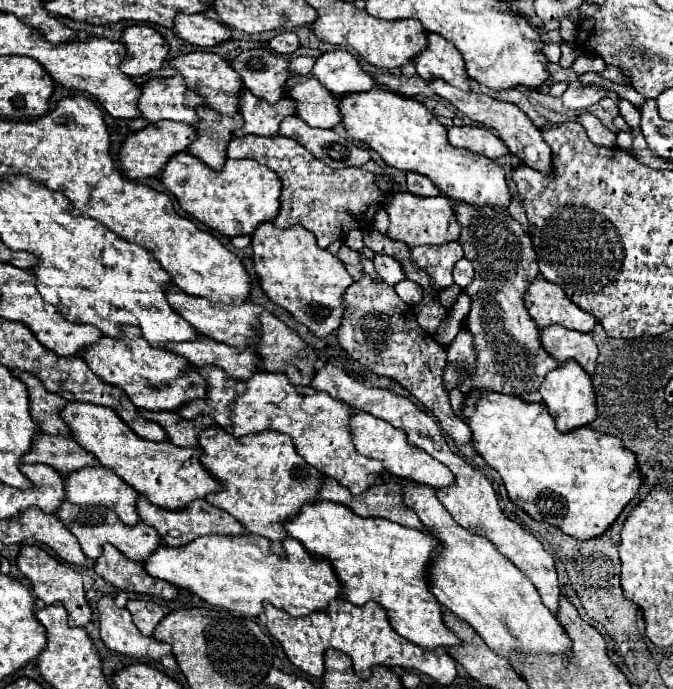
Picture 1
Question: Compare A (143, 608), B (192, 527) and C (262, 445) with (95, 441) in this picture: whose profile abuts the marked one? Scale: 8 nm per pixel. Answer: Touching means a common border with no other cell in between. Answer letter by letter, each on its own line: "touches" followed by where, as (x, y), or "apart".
A: apart
B: touches (169, 509)
C: touches (209, 473)

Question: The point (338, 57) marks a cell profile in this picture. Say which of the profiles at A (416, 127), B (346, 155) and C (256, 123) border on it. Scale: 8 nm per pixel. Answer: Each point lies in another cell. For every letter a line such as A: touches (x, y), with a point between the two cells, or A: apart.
A: touches (357, 92)
B: apart
C: apart

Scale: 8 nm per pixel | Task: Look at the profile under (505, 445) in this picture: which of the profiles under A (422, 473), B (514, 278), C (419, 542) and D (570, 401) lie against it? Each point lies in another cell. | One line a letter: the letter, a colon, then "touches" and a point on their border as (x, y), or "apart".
A: apart
B: touches (493, 391)
C: apart
D: touches (555, 424)

